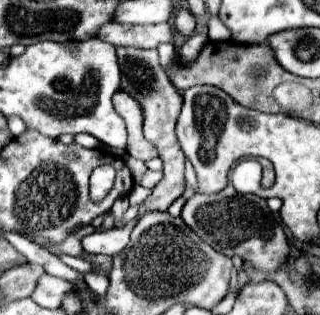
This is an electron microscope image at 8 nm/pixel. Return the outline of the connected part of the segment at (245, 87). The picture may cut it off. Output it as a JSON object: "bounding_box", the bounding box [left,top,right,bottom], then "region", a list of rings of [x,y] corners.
{"bounding_box":[169,41,303,113],"region":[[[207,41],[203,51],[199,53],[199,57],[189,67],[183,67],[181,63],[177,63],[171,69],[169,79],[177,89],[189,89],[193,85],[221,87],[237,103],[241,103],[249,109],[255,109],[255,111],[263,111],[263,113],[281,113],[281,107],[273,99],[273,89],[279,83],[303,81],[301,77],[295,77],[289,71],[285,71],[275,61],[275,55],[267,43],[263,43],[263,45],[237,45],[237,43],[227,43],[227,41],[221,41],[221,43]]]}

